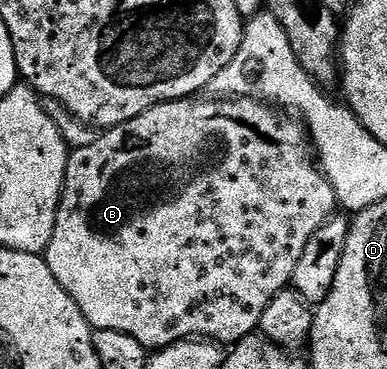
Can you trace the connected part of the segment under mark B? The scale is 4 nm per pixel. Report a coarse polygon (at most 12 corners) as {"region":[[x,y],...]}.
{"region":[[296,116],[72,150],[43,254],[146,351],[254,336],[339,209]]}

